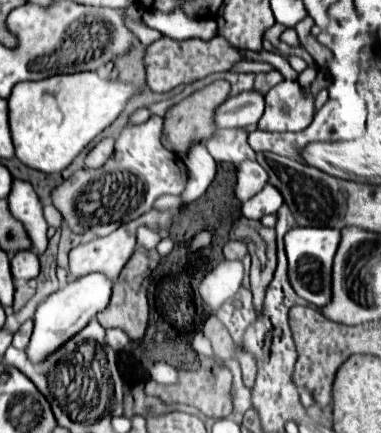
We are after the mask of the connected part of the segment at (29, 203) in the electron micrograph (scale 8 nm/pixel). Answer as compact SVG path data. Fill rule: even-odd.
M14 180L12 190L8 194L8 204L10 204L12 216L24 224L24 228L32 240L34 252L42 254L48 244L48 236L46 236L48 224L42 214L42 202L36 196L36 192L32 190L32 186L28 182Z

